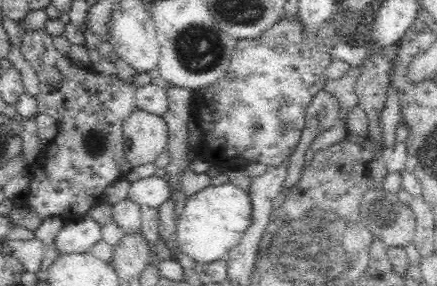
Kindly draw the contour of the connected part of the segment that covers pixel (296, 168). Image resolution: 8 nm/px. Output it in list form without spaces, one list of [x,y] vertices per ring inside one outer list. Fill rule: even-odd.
[[[324,90],[319,91],[312,98],[305,117],[305,128],[302,130],[298,145],[289,158],[288,174],[281,190],[290,191],[298,184],[298,178],[302,174],[302,166],[305,164],[303,159],[306,150],[310,148],[318,134],[328,131],[336,124],[339,108],[338,100]]]

